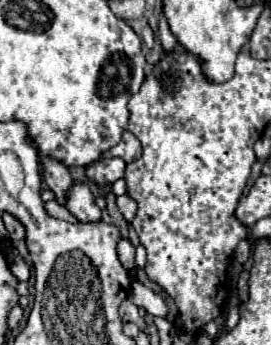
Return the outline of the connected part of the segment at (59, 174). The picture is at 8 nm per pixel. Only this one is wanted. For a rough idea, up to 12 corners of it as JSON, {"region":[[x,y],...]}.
{"region":[[40,157],[44,183],[64,203],[72,185],[66,165]]}

